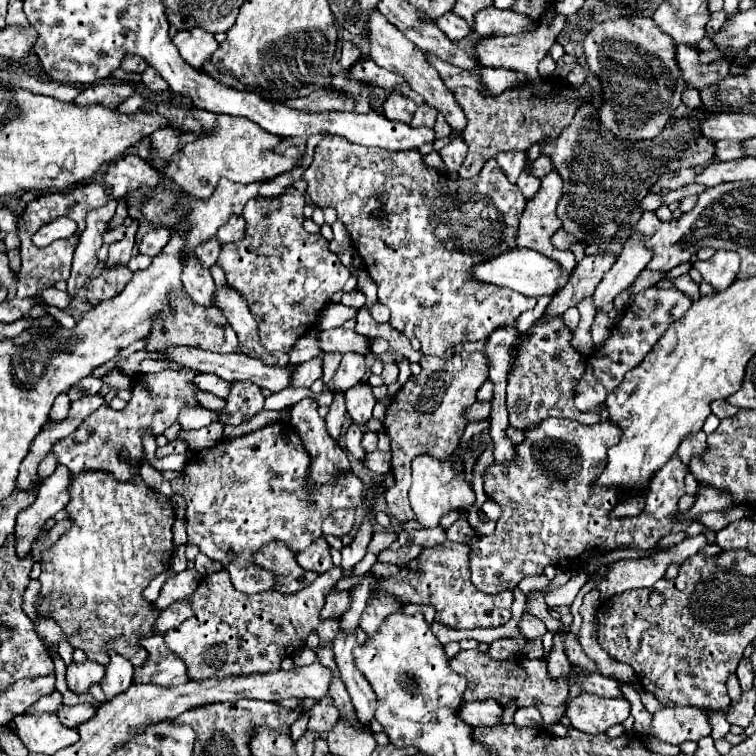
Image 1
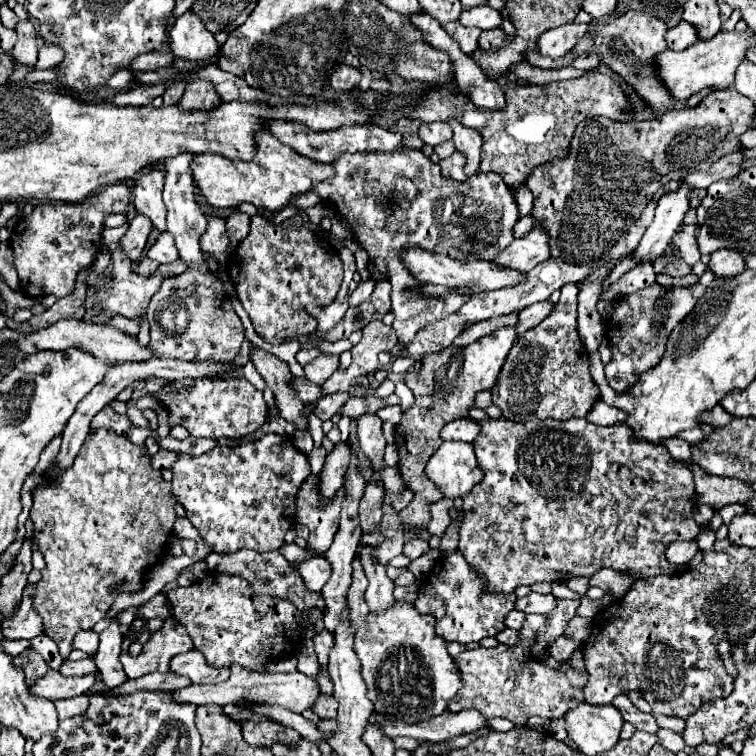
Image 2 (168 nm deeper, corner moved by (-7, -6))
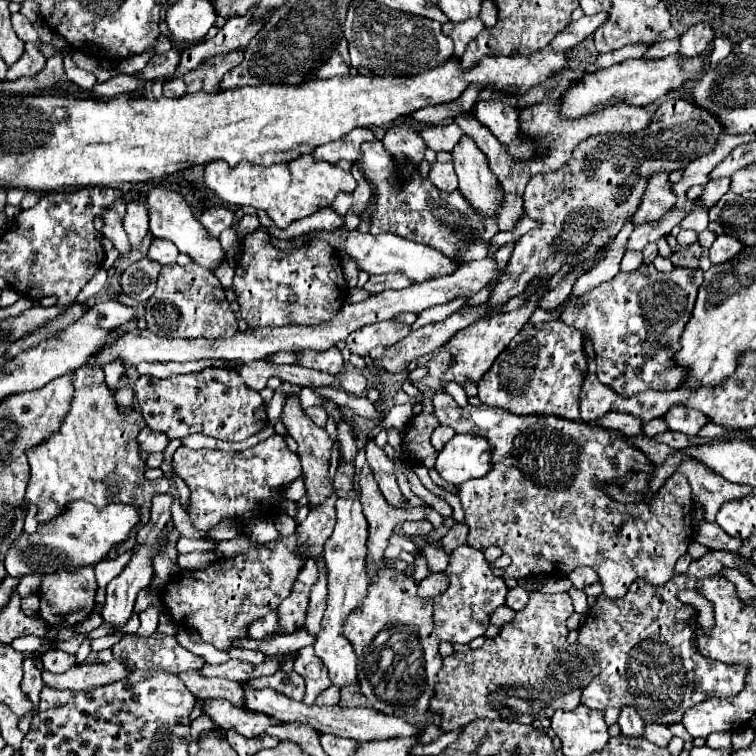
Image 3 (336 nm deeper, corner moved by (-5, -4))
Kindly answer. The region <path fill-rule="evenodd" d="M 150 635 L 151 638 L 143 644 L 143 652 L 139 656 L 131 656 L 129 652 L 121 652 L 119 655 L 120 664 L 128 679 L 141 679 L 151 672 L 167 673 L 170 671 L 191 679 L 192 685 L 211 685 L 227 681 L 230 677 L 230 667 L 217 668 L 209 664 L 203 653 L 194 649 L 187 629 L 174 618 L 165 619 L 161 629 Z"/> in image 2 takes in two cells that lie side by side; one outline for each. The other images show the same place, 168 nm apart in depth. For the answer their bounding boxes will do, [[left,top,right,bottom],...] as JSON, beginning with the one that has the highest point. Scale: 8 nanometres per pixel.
[[119,617,194,679],[170,649,231,685]]

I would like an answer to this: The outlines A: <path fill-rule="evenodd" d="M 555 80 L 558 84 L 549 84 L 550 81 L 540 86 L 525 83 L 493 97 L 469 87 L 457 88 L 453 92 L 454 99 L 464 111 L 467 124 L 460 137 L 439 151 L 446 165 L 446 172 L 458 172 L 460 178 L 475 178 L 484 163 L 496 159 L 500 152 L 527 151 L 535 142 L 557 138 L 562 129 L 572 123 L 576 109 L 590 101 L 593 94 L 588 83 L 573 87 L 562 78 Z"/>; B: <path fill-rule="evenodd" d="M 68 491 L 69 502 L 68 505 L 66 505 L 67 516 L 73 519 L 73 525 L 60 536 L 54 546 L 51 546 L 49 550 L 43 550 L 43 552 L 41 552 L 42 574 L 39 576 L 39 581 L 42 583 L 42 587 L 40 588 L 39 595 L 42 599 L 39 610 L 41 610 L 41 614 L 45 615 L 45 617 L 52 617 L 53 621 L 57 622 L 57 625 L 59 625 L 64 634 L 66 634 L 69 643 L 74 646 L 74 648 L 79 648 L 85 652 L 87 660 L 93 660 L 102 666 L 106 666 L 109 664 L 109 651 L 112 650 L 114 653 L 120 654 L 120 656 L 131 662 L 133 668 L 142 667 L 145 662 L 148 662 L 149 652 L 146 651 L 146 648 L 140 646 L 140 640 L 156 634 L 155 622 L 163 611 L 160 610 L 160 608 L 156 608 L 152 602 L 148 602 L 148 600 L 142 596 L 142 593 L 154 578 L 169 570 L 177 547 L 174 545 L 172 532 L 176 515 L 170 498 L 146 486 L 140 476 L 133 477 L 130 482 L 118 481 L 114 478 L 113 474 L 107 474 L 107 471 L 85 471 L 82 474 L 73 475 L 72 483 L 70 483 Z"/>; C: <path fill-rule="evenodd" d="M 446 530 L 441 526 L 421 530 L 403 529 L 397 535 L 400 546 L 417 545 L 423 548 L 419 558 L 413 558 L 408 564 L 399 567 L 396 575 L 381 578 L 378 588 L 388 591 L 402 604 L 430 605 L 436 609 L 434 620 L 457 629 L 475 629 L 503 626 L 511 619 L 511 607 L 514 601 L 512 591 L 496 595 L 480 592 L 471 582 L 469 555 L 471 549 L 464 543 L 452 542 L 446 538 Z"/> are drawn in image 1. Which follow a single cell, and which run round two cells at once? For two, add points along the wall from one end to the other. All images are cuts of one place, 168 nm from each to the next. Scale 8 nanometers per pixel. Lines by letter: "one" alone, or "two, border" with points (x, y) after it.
A: two, border (460, 136), (467, 146), (467, 151), (458, 172)
B: one
C: two, border (447, 541), (435, 546), (423, 549)

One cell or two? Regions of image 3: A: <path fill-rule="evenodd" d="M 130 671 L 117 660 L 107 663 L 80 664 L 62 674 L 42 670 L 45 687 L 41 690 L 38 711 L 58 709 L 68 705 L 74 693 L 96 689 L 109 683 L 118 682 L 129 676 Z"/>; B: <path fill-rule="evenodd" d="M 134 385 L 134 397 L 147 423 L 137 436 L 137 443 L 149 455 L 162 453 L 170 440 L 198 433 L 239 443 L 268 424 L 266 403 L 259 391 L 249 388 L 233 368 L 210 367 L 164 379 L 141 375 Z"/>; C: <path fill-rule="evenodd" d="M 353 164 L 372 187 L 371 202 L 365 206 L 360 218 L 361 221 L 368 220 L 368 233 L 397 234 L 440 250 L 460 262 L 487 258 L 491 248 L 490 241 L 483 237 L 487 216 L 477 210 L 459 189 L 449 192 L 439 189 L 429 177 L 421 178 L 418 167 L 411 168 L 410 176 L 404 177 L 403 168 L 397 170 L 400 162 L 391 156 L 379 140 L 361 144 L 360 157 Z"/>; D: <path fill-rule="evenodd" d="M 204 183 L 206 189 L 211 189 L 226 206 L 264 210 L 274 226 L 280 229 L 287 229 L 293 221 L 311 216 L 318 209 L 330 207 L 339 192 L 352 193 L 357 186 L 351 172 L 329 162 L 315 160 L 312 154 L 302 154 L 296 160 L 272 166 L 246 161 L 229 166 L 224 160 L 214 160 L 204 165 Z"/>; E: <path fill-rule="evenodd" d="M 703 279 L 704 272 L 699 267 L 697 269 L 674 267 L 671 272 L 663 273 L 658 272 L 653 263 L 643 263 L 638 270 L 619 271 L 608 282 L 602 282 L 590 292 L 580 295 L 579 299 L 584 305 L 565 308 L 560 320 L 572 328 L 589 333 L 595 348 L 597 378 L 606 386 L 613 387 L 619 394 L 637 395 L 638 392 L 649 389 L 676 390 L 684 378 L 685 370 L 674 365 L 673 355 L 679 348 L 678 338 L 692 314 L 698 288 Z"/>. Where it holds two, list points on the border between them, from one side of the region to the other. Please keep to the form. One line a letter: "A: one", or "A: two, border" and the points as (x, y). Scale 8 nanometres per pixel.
A: two, border (45, 686), (56, 689), (68, 689), (73, 693)
B: two, border (147, 424), (151, 429), (164, 433), (170, 439)
C: one
D: one
E: one

